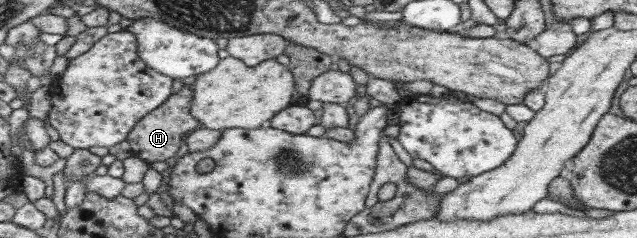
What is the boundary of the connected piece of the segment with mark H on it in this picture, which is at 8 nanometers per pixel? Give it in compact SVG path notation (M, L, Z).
M183 87L180 92L173 92L157 110L146 114L127 137L128 144L132 147L132 156L147 161L148 164L174 157L182 146L182 140L201 127L199 121L191 114L193 97L193 88Z

